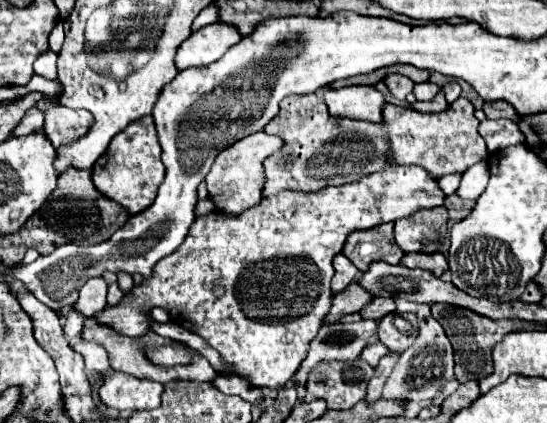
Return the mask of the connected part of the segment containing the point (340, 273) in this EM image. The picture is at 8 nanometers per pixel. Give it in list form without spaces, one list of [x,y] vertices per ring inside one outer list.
[[[339,253],[339,255],[333,259],[333,267],[335,267],[335,275],[333,275],[333,281],[331,281],[333,293],[343,291],[343,289],[359,275],[357,267],[353,267],[353,263],[351,263],[343,253]]]

